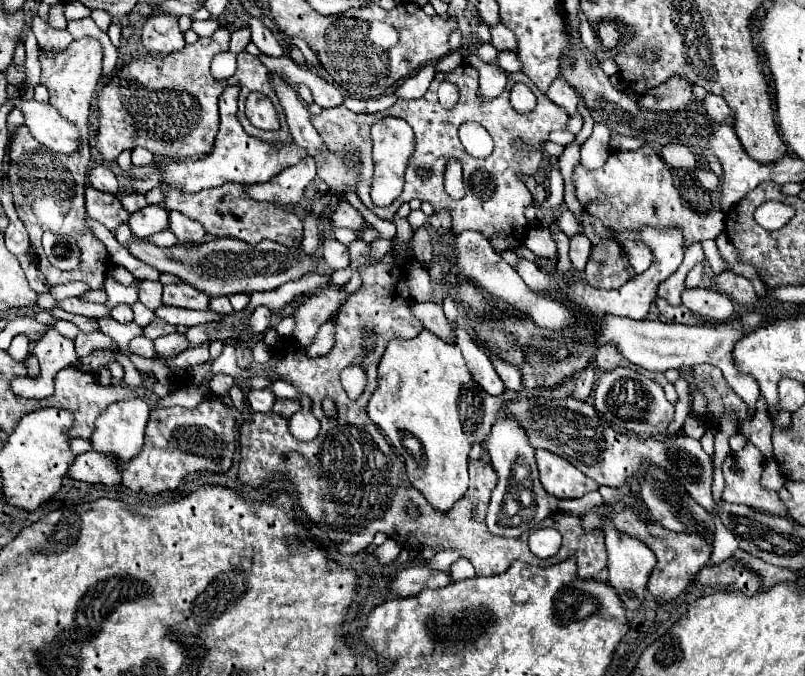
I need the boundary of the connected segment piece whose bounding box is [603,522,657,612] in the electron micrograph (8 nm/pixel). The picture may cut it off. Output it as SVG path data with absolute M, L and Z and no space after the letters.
M609 522L603 524L603 530L605 530L605 546L607 546L607 554L609 554L609 564L607 564L607 568L609 568L609 584L617 590L617 594L623 600L625 608L629 612L637 612L643 606L649 572L653 570L657 558L641 540L619 534L619 530L615 530L613 524L609 524Z

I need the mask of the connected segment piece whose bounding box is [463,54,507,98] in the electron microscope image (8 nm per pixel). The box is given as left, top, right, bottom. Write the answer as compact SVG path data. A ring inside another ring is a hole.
M477 54L467 56L463 62L471 64L475 70L479 70L479 92L485 98L495 98L503 92L507 76L505 76L503 70L499 70L497 64L487 64Z

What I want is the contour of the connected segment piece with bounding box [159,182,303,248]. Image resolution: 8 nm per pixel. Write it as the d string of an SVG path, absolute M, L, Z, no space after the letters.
M229 182L217 188L201 190L197 194L185 194L183 190L173 190L167 184L159 184L165 194L165 208L177 210L193 220L197 220L205 232L213 238L237 238L247 244L257 244L261 240L271 240L277 244L285 244L287 248L299 246L303 238L303 224L297 214L287 212L285 208L269 202L257 202L247 196L245 186L237 186L237 182Z

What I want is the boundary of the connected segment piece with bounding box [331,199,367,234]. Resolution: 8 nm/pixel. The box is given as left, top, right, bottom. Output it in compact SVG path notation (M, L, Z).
M345 199L340 200L338 210L331 212L331 222L335 228L349 228L353 232L359 234L359 230L367 228L365 218L359 214L359 210L355 210Z

